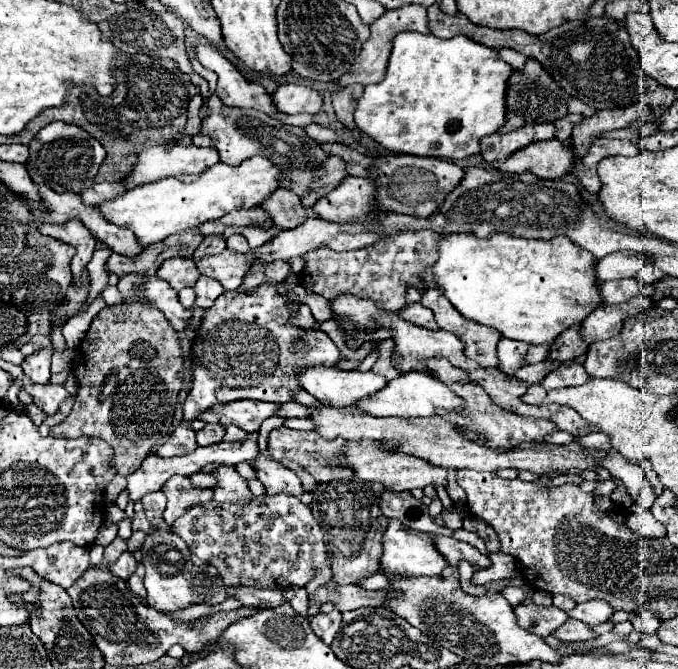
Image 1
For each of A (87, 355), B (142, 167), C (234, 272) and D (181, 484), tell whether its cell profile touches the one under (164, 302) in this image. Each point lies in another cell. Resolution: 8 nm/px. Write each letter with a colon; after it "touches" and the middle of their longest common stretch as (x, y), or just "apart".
A: touches (158, 308)
B: apart
C: apart
D: apart

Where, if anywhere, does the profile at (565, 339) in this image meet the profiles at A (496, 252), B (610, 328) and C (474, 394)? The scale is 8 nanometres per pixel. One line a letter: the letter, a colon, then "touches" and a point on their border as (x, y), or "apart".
A: touches (562, 332)
B: touches (583, 338)
C: apart

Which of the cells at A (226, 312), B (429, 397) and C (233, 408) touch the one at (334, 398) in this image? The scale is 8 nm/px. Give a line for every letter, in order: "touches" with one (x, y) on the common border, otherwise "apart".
A: touches (309, 366)
B: touches (372, 393)
C: apart

